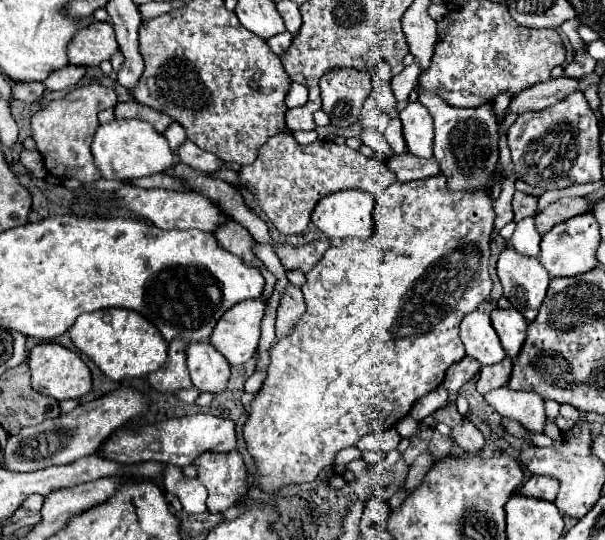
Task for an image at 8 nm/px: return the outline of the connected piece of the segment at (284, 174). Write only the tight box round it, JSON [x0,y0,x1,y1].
[240,134,394,234]

